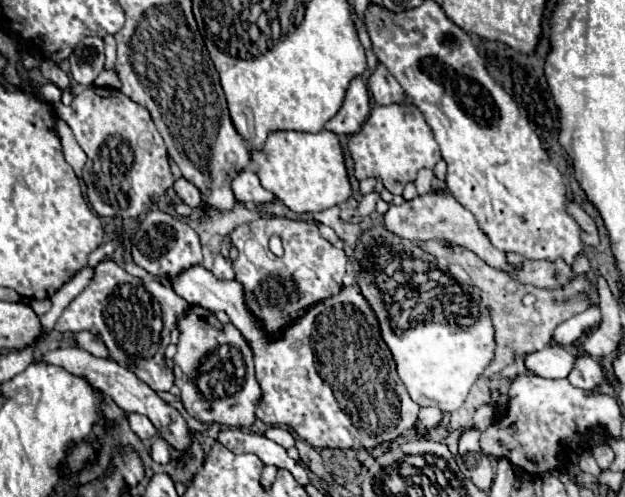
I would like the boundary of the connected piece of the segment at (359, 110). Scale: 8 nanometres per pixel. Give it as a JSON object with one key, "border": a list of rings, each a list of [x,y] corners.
{"border":[[[355,78],[349,84],[349,90],[347,90],[341,110],[325,124],[325,130],[335,132],[335,134],[347,134],[347,136],[355,134],[363,126],[369,110],[371,108],[369,108],[367,86],[361,78]]]}

